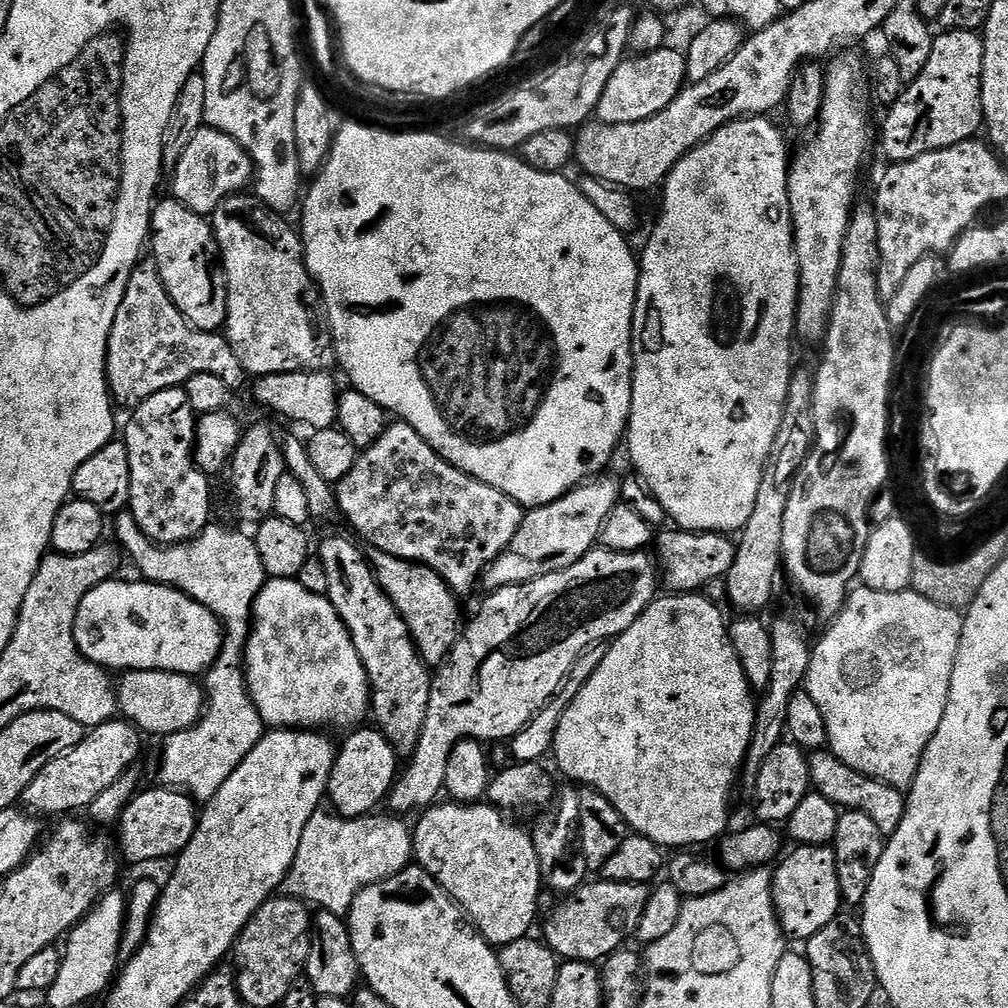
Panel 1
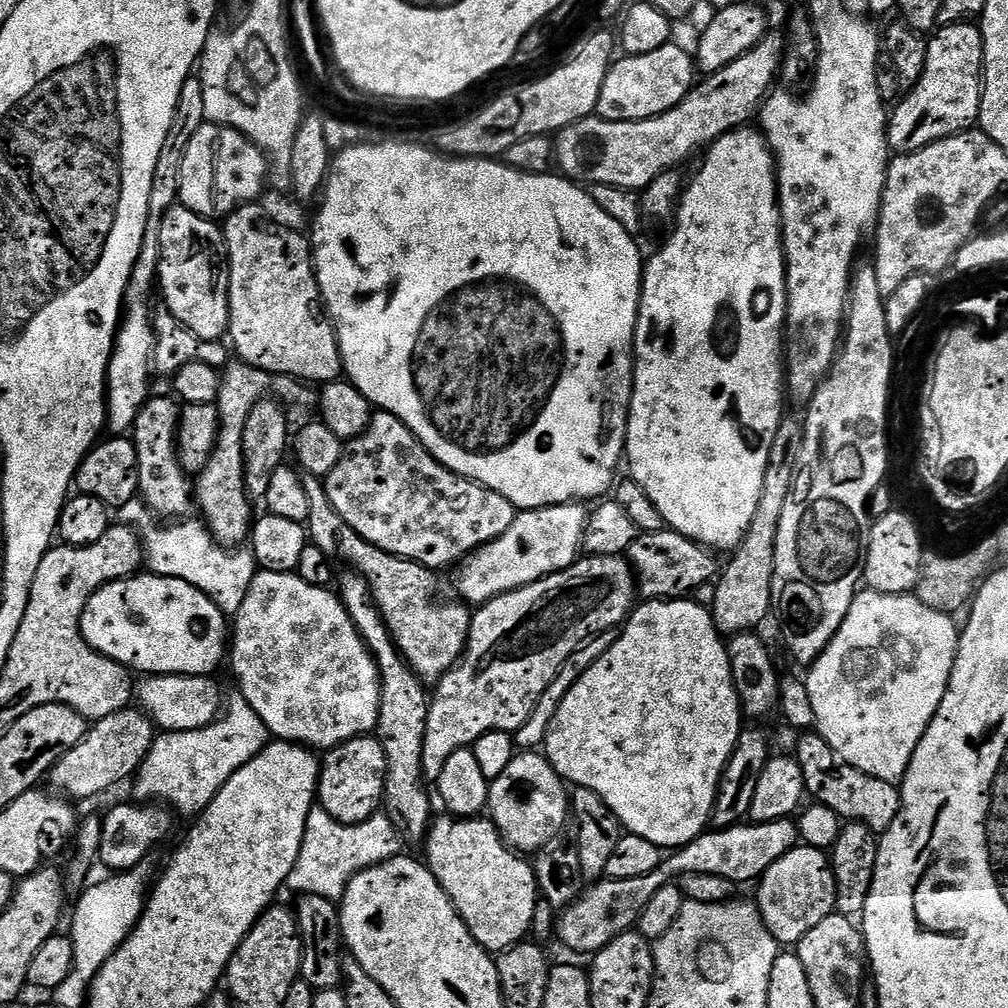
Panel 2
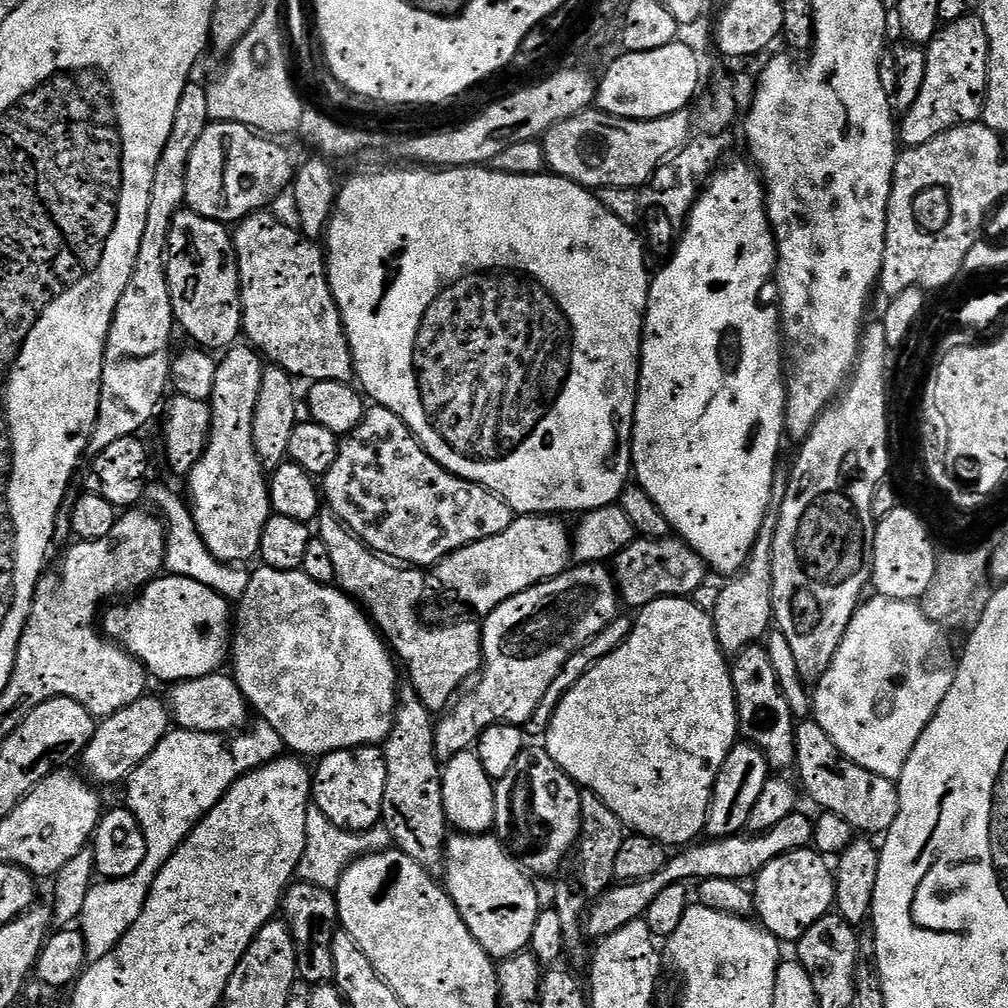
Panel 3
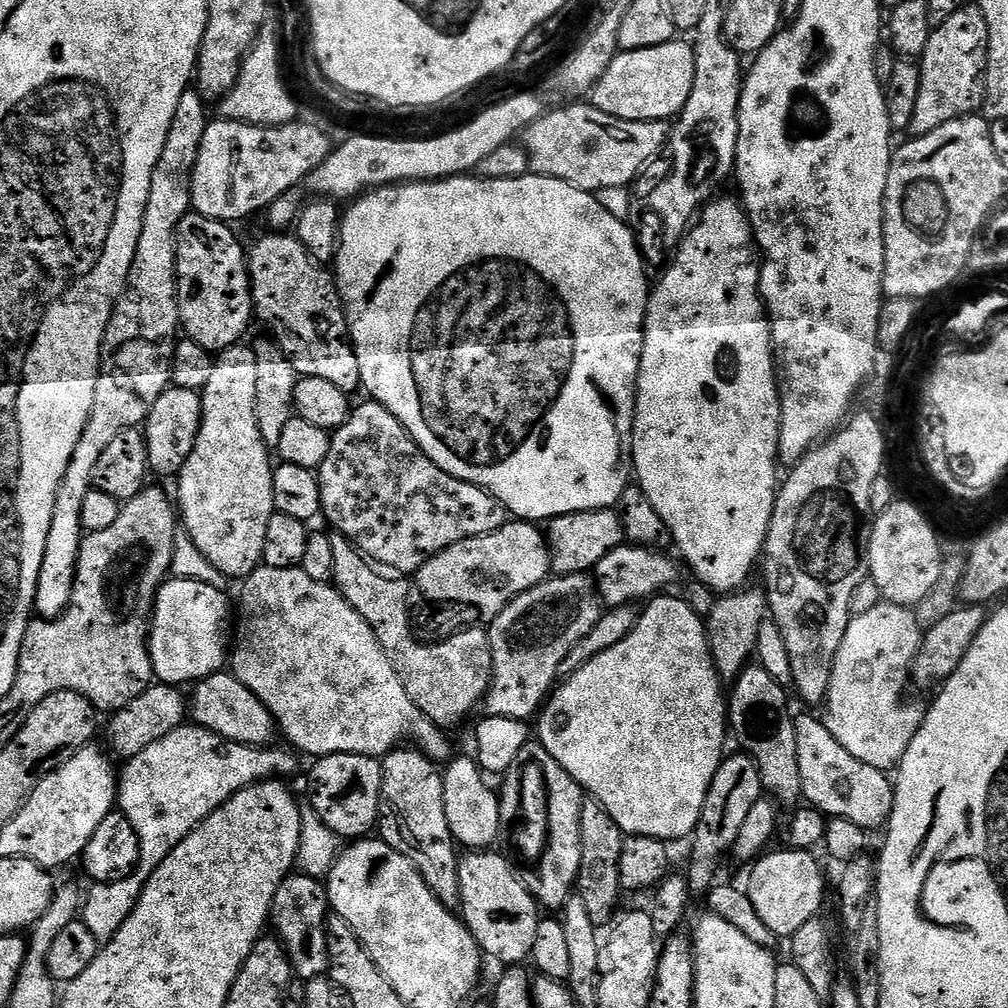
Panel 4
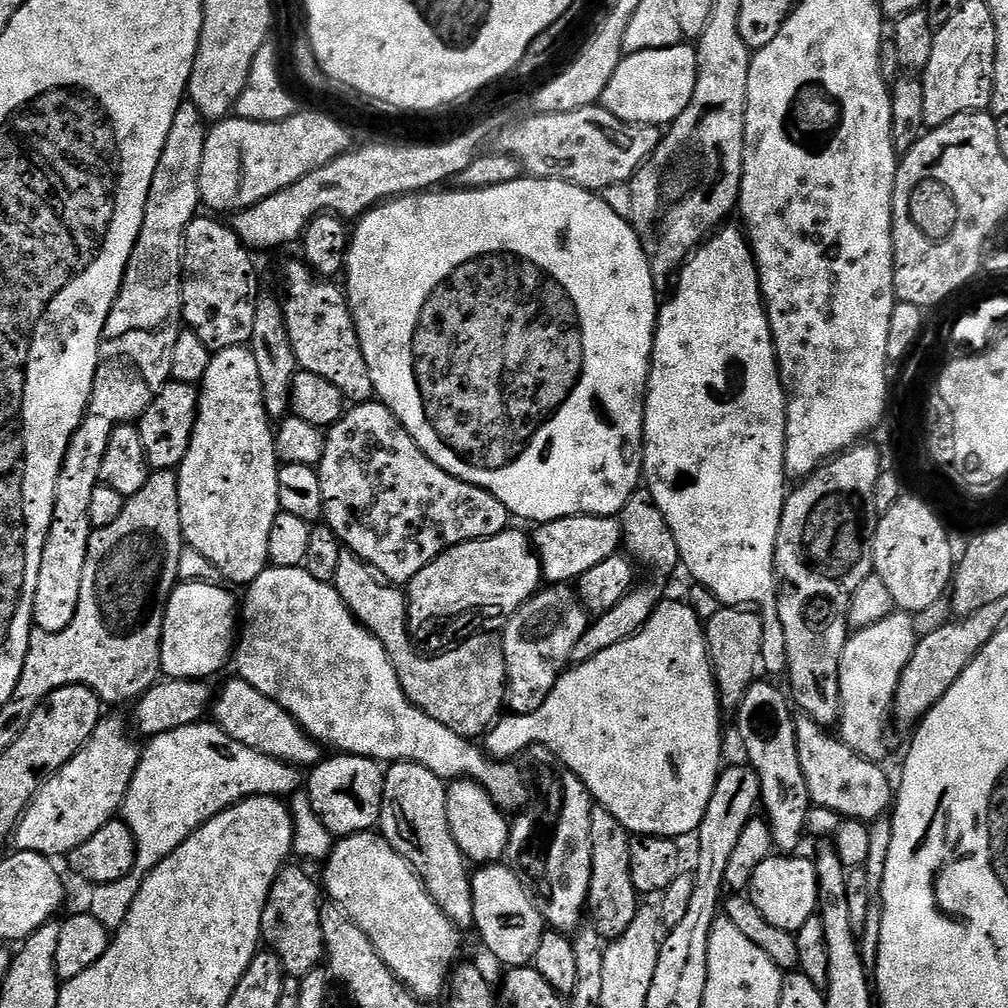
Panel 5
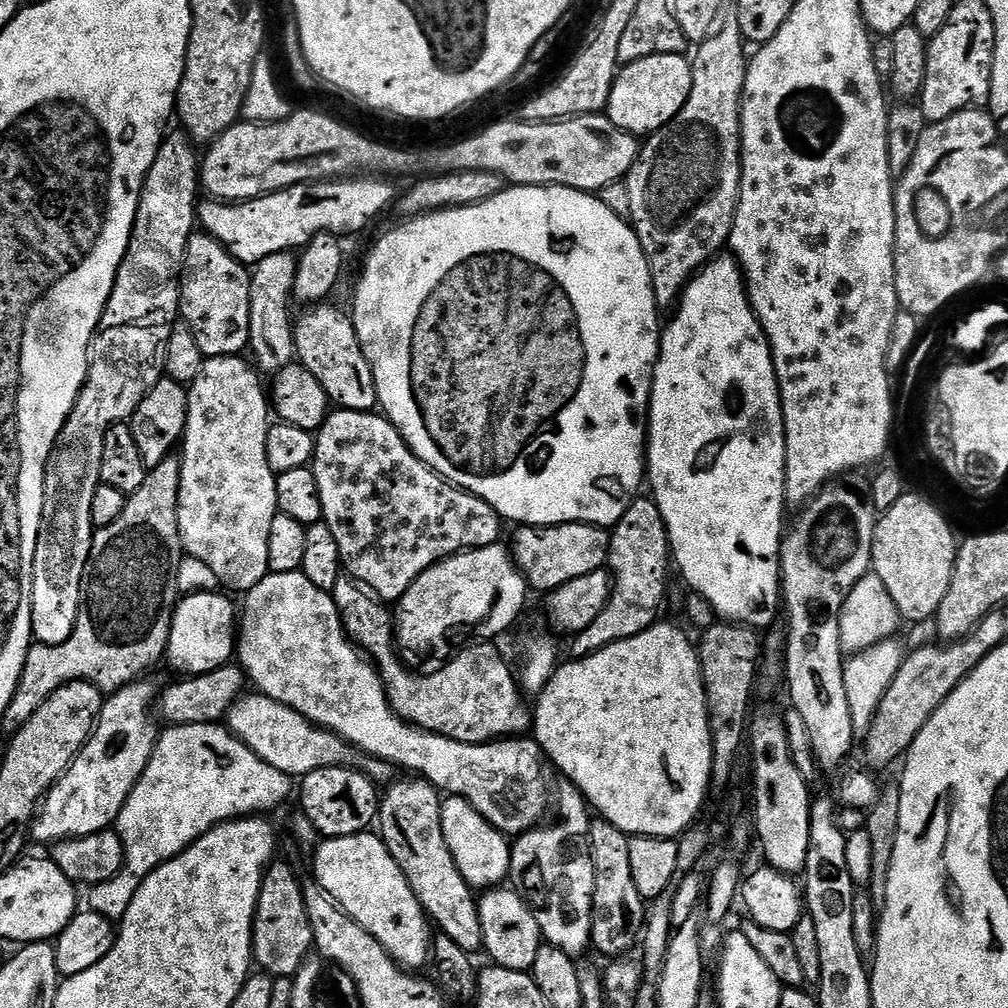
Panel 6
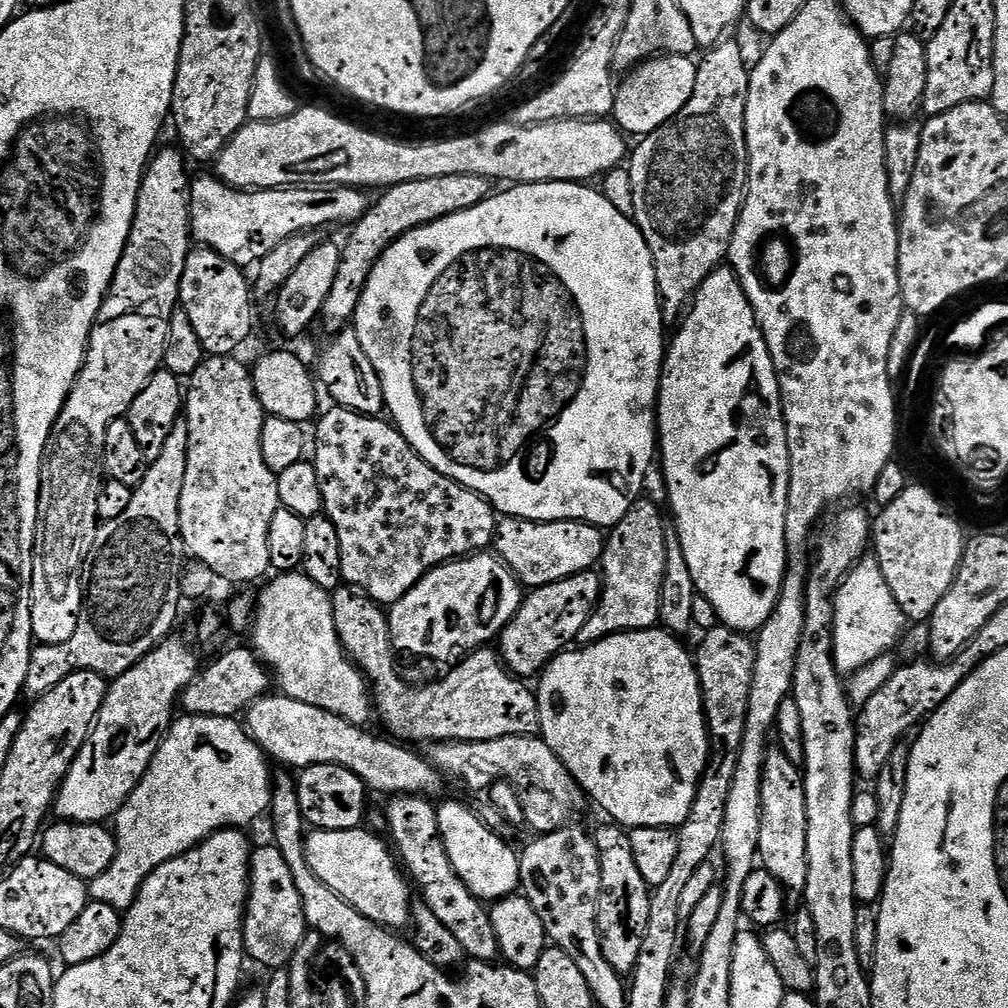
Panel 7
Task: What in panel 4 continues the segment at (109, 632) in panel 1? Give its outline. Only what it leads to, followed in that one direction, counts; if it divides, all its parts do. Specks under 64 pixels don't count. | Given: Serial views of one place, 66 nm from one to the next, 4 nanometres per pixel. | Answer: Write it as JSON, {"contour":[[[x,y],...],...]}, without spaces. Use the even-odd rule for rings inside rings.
{"contour":[[[176,576],[161,586],[149,631],[153,675],[161,683],[194,684],[225,667],[232,634],[232,612],[230,616],[230,606],[223,594],[217,585],[198,582],[192,577]]]}

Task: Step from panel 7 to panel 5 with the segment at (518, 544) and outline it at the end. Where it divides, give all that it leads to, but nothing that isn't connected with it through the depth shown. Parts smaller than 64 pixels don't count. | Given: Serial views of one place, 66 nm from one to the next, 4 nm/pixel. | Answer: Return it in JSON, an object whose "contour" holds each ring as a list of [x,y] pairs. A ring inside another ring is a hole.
{"contour":[[[567,516],[550,520],[535,529],[534,551],[540,558],[543,579],[552,586],[564,586],[579,581],[582,574],[594,570],[598,562],[617,555],[622,548],[619,519],[611,516]]]}

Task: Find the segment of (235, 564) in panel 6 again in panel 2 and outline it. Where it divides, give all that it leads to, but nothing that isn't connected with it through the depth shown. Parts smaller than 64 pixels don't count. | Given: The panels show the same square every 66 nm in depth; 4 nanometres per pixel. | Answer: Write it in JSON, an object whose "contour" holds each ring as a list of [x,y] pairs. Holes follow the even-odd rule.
{"contour":[[[243,362],[234,364],[223,373],[220,382],[218,451],[194,484],[194,500],[198,505],[199,515],[208,526],[208,531],[222,547],[231,549],[241,547],[249,539],[254,523],[253,501],[248,495],[248,487],[244,485],[244,455],[236,449],[239,449],[242,442],[242,430],[246,426],[250,410],[254,410],[258,401],[269,395],[268,387],[273,380],[269,373],[263,372],[261,368],[255,368],[252,364]]]}

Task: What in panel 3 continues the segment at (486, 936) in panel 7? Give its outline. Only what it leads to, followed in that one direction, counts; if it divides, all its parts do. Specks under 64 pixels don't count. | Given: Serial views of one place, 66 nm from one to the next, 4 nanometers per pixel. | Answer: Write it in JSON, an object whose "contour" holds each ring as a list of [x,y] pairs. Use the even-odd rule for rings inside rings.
{"contour":[[[411,686],[399,689],[396,719],[382,745],[386,762],[386,794],[382,798],[382,823],[390,830],[393,845],[417,860],[422,867],[436,870],[444,863],[444,846],[450,825],[442,802],[441,761],[436,759],[436,730],[433,713],[416,697]]]}

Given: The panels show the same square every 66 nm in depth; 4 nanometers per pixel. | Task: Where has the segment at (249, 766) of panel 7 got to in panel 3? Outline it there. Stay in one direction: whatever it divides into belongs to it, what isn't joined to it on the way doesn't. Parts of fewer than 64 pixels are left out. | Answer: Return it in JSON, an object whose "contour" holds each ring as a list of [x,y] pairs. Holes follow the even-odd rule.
{"contour":[[[263,722],[254,724],[239,734],[169,731],[168,735],[162,738],[162,742],[158,742],[158,746],[154,746],[154,754],[150,754],[150,758],[146,758],[130,773],[126,781],[126,787],[128,787],[126,807],[134,814],[144,835],[144,864],[138,866],[138,870],[134,870],[132,876],[117,880],[104,878],[99,881],[101,884],[93,883],[92,889],[86,894],[86,906],[82,906],[78,927],[81,934],[84,935],[89,961],[106,958],[106,954],[110,954],[110,950],[114,950],[114,946],[118,946],[118,942],[126,934],[126,930],[130,930],[130,926],[134,926],[134,922],[138,920],[138,914],[142,914],[142,910],[146,906],[146,898],[150,894],[150,886],[156,875],[162,870],[162,866],[166,866],[166,862],[170,862],[174,850],[178,850],[178,846],[204,819],[205,814],[214,810],[214,806],[218,806],[218,802],[232,789],[234,782],[238,782],[246,774],[266,766],[271,760],[278,760],[285,755],[286,747],[278,731]]]}

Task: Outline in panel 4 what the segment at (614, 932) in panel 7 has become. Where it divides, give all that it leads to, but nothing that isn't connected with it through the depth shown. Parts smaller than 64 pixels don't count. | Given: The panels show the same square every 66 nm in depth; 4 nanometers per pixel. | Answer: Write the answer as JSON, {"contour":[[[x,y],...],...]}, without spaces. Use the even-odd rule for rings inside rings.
{"contour":[[[585,799],[580,815],[582,830],[582,866],[578,881],[578,898],[586,906],[586,914],[590,914],[590,922],[598,926],[611,925],[617,919],[616,907],[620,904],[622,889],[618,864],[622,862],[622,846],[626,833],[610,818],[610,814],[597,800]]]}

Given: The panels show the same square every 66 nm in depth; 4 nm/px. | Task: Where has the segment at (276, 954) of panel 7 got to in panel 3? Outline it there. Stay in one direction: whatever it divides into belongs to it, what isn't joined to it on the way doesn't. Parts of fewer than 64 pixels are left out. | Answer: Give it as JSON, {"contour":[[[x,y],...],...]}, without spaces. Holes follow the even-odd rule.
{"contour":[[[293,882],[284,891],[282,916],[288,929],[292,931],[292,941],[296,947],[296,971],[299,979],[313,986],[329,983],[334,974],[332,935],[338,931],[335,895],[326,888]]]}

